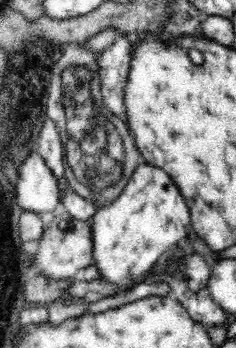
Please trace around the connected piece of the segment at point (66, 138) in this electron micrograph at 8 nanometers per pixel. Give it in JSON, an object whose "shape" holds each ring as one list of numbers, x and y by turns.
{"shape":[[81,44,59,48,48,82,47,119,54,122,63,141,64,175,61,178,99,210,119,198,143,160,126,122,104,105,96,57]]}

